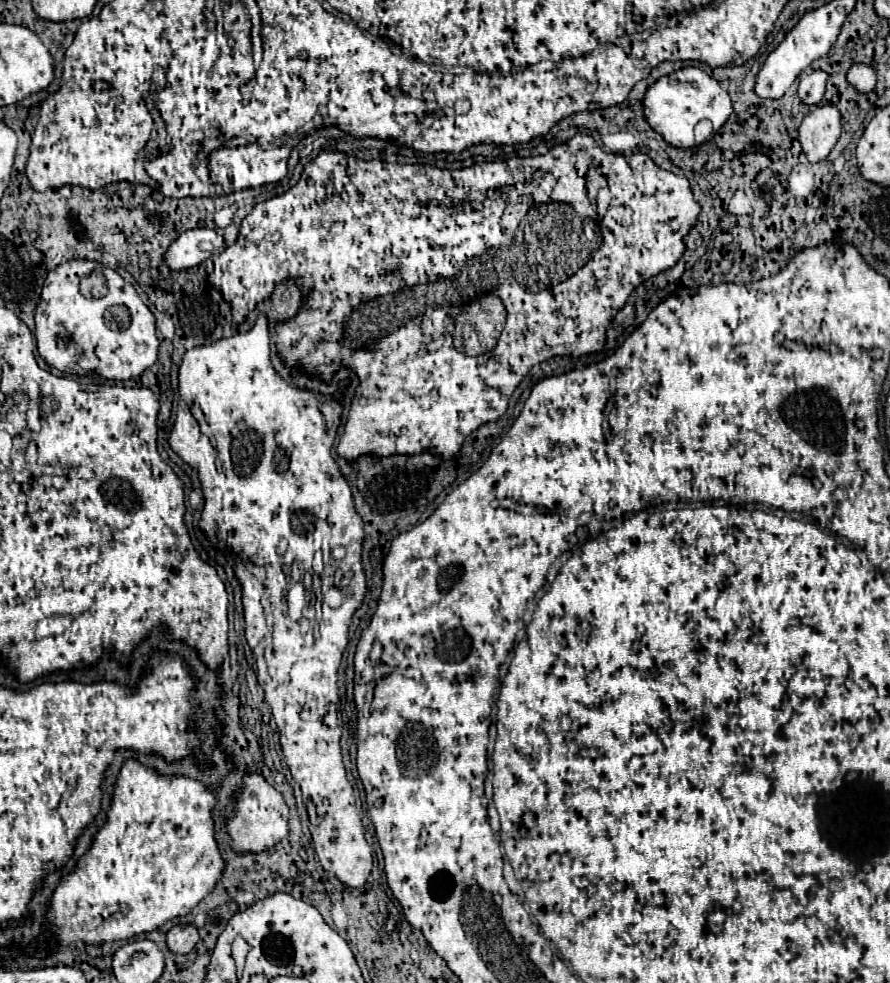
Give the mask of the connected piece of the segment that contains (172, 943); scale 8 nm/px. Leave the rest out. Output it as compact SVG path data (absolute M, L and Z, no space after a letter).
M175 925L167 933L167 947L173 953L189 953L199 941L195 925Z

